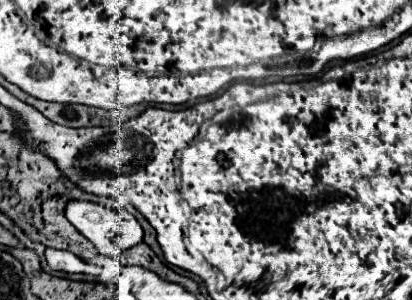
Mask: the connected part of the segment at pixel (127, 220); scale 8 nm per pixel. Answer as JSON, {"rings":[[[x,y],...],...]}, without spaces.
{"rings":[[[69,200],[65,204],[65,216],[105,256],[119,258],[125,250],[129,250],[131,246],[135,246],[143,240],[143,230],[137,224],[135,216],[125,212],[125,210],[119,210],[119,208],[109,208],[109,206],[103,206],[99,202],[87,202],[87,200]]]}

